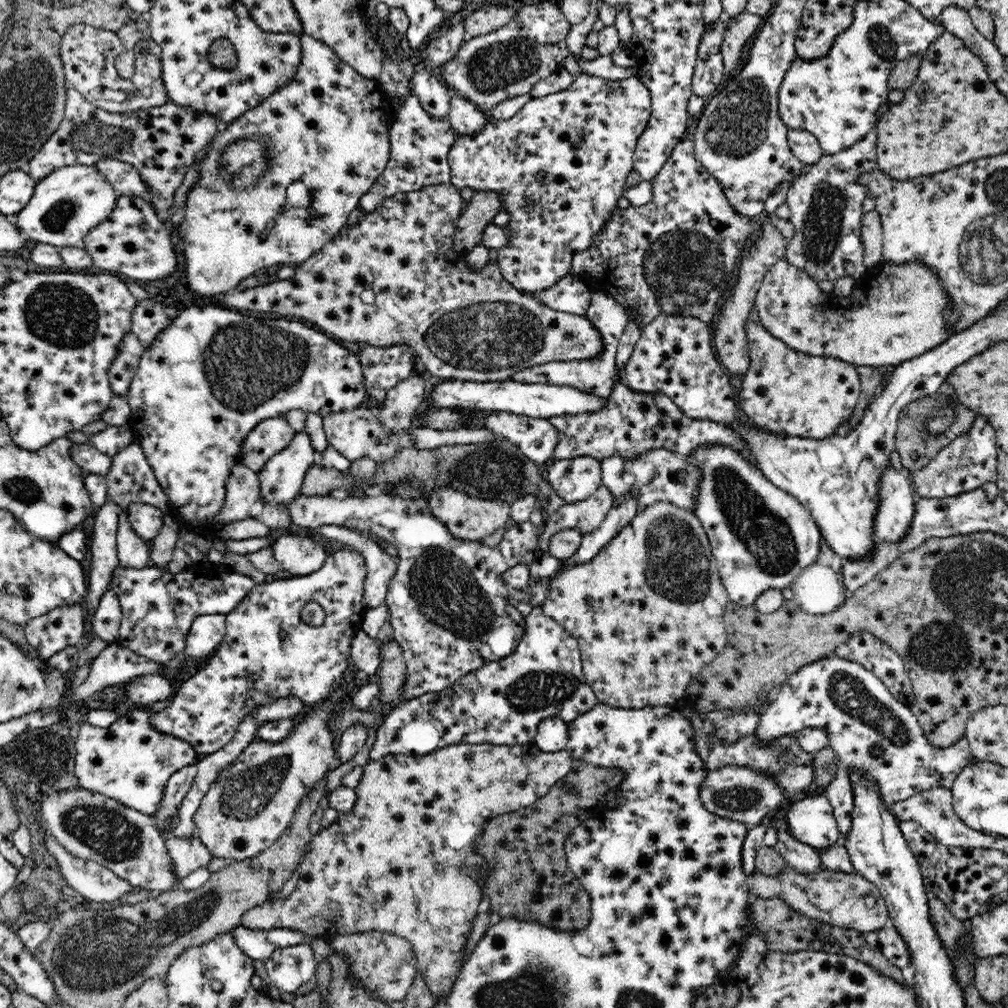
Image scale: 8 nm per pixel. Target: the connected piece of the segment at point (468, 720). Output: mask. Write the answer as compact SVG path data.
M534 607L526 616L525 633L512 654L472 670L442 692L426 693L393 706L378 725L369 756L378 759L387 754L425 755L458 743L522 745L533 740L542 720L561 718L570 722L598 703L597 696L584 680L578 641L552 618L545 616L540 607Z

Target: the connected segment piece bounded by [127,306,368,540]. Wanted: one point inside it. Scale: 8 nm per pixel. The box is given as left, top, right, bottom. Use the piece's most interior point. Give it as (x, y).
(211, 375)

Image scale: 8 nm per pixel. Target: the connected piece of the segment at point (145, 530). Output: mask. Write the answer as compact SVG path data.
M130 503L126 507L127 517L134 532L149 542L158 536L164 524L163 512L158 507L146 503Z

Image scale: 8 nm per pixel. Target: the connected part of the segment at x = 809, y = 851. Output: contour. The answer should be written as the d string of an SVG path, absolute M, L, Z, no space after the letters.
M786 818L778 820L776 828L777 843L774 848L790 867L802 874L814 874L822 870L824 866L818 851L789 835Z

